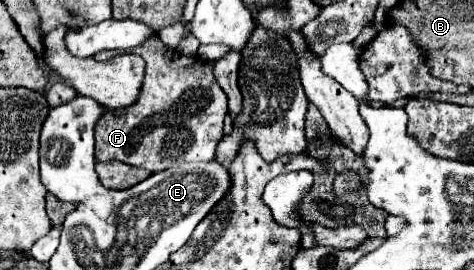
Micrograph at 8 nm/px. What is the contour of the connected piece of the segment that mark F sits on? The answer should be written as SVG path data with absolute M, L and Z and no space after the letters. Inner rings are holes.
M159 37L147 39L143 45L139 45L135 49L127 49L127 51L101 51L95 55L95 59L107 61L107 59L113 59L115 53L137 53L145 59L147 69L145 69L145 81L143 81L137 105L131 105L125 111L123 109L107 109L105 117L99 119L99 123L95 127L95 139L97 139L95 157L97 157L97 161L113 161L115 159L115 161L123 161L127 165L143 167L151 173L177 167L183 161L213 161L217 143L223 137L223 121L227 115L227 97L225 97L225 91L215 81L213 61L205 61L199 55L187 57L179 49L167 47ZM155 113L165 115L165 121L163 121L165 125L155 123L155 125L143 127L143 121L153 117Z

